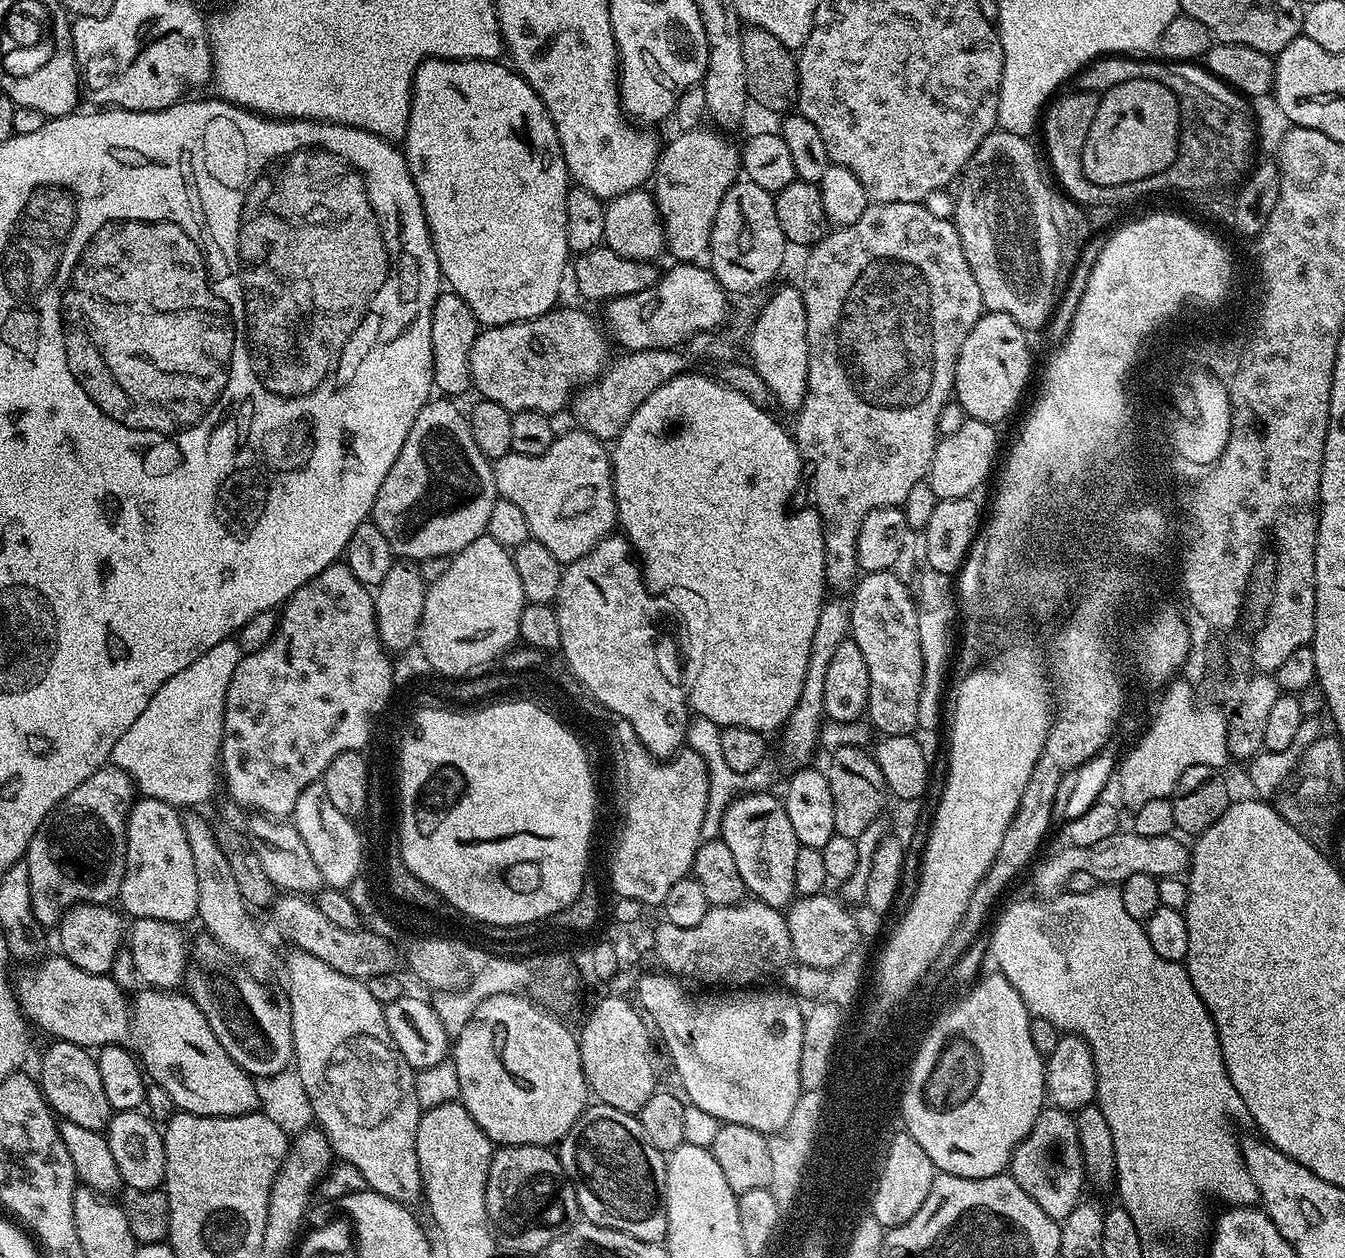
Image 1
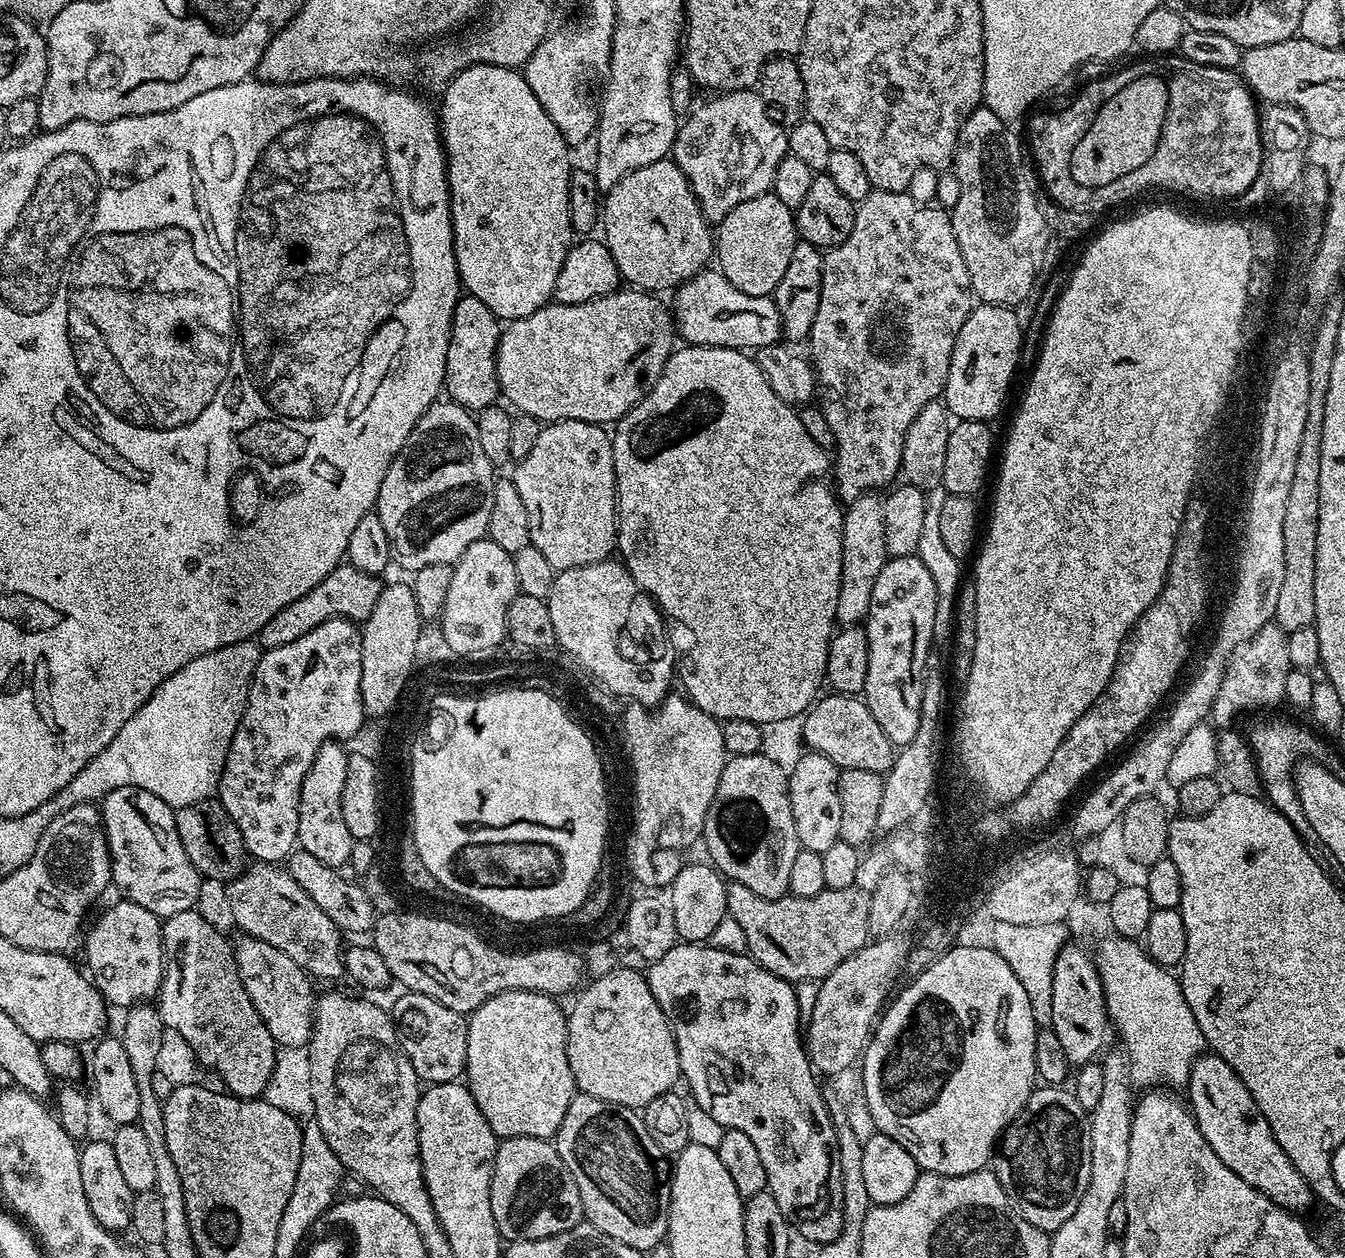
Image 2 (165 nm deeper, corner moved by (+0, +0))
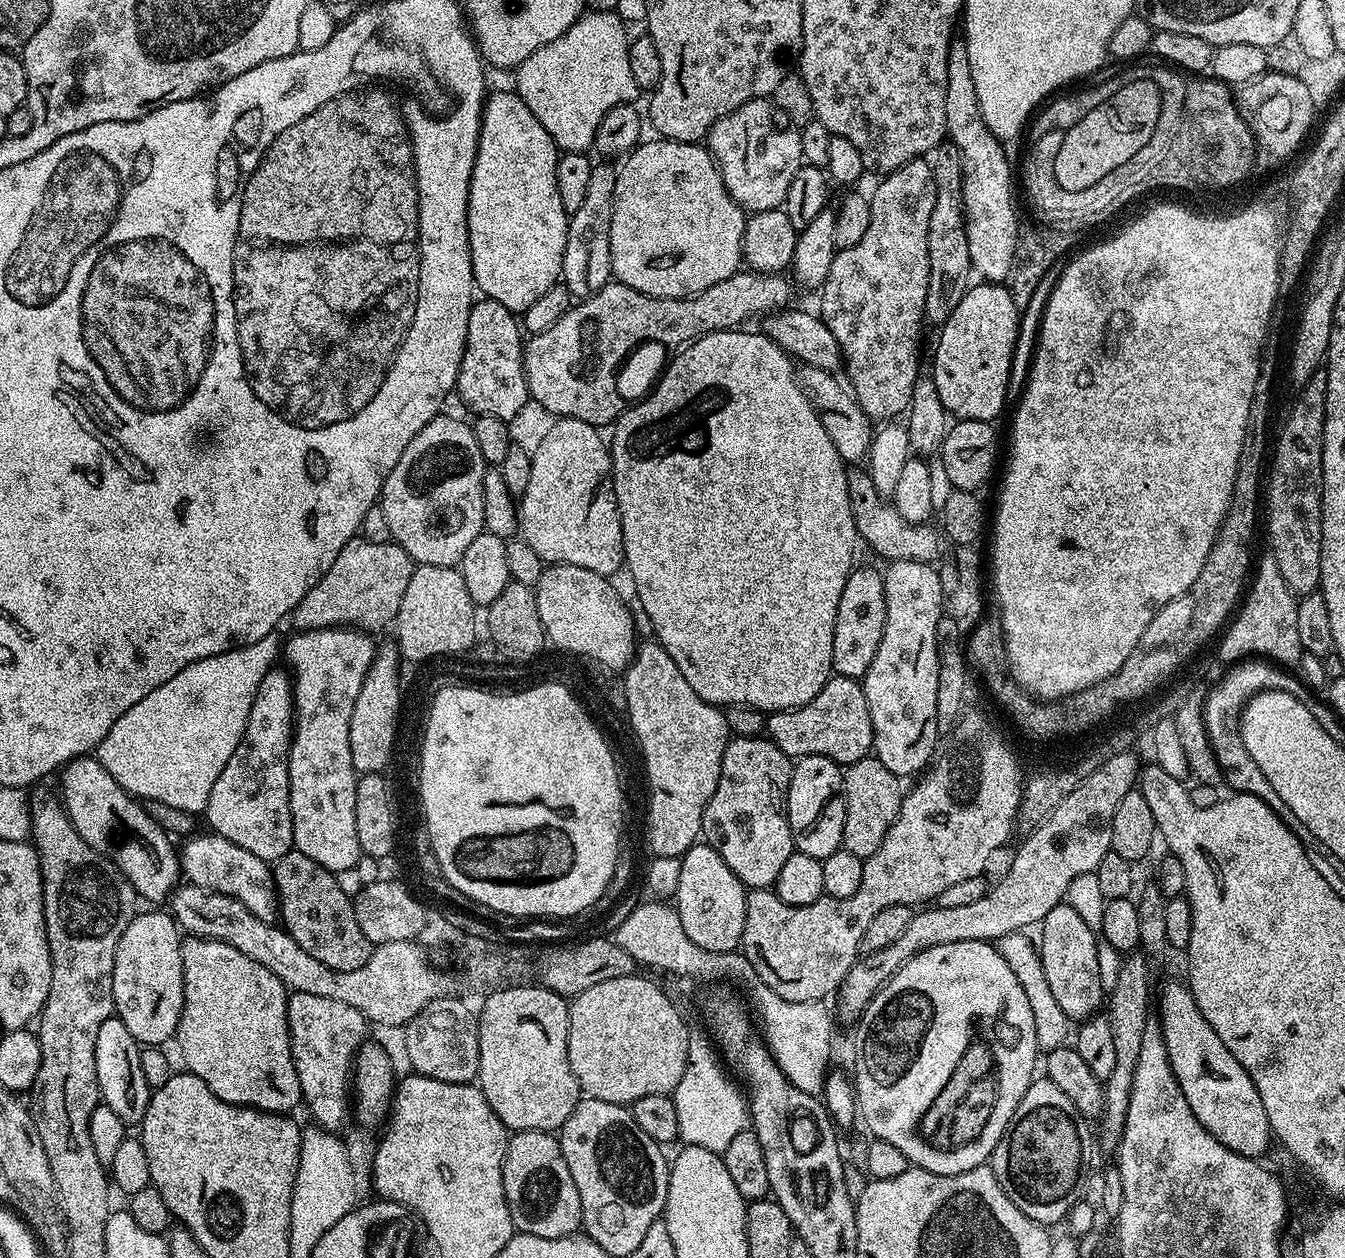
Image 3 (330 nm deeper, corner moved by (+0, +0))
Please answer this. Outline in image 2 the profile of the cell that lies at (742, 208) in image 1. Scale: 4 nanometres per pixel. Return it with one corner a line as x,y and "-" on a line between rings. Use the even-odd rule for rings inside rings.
769,194
750,198
750,202
742,202
742,206
734,206
734,210
726,214
714,232
714,256
717,261
720,259
719,272
742,290
742,294
772,296
778,282
782,282
782,274
786,274
790,254
794,254
797,242
793,209

